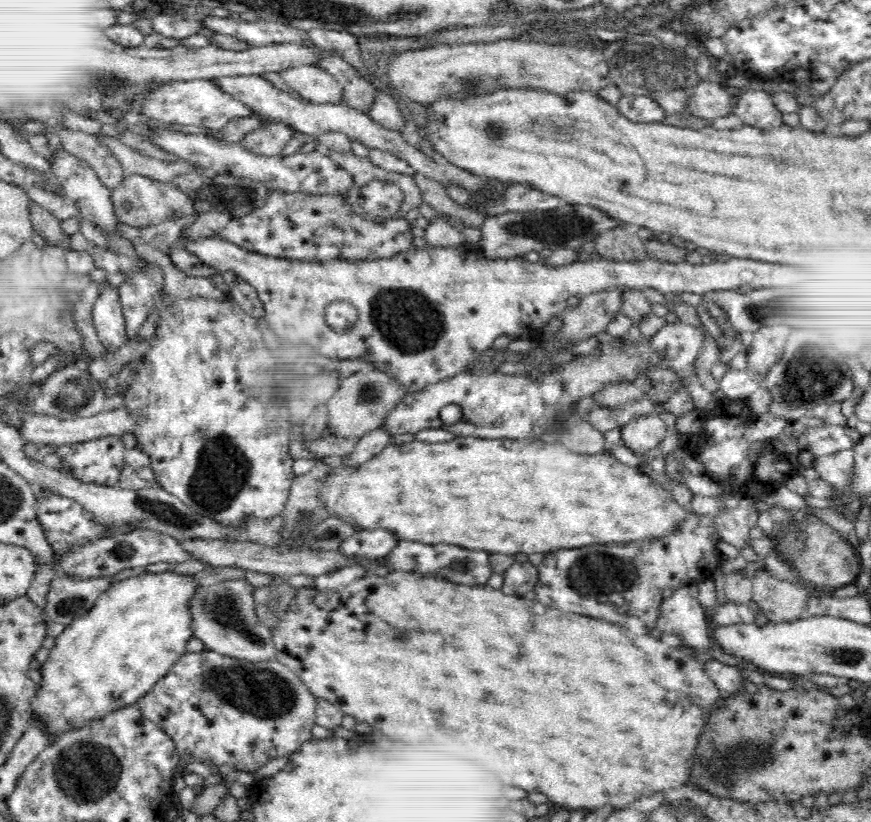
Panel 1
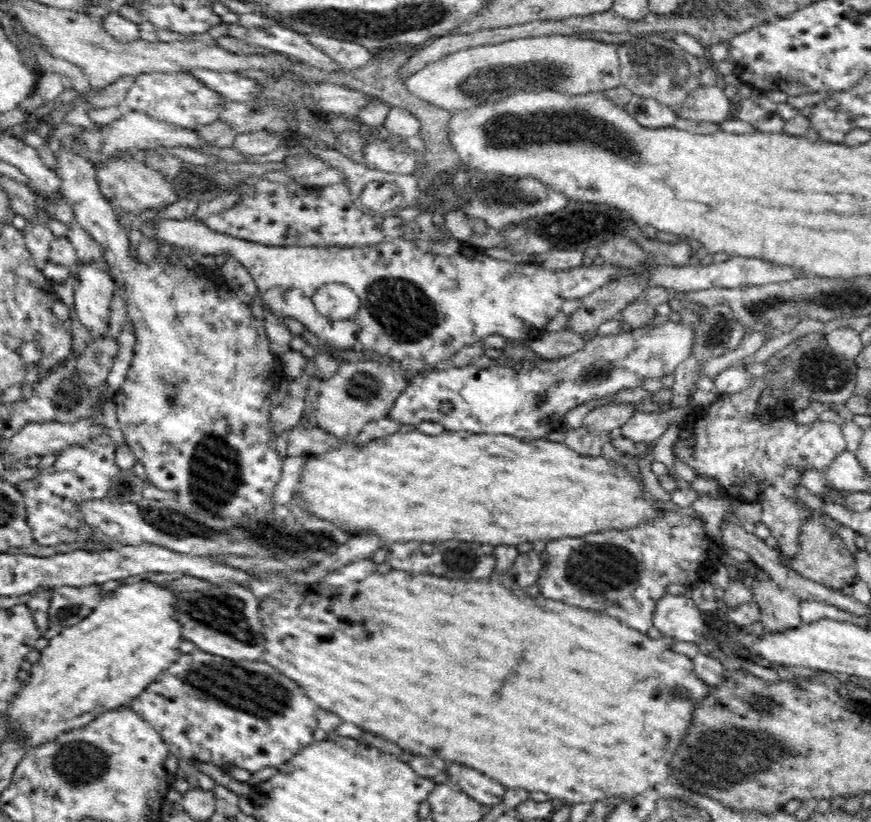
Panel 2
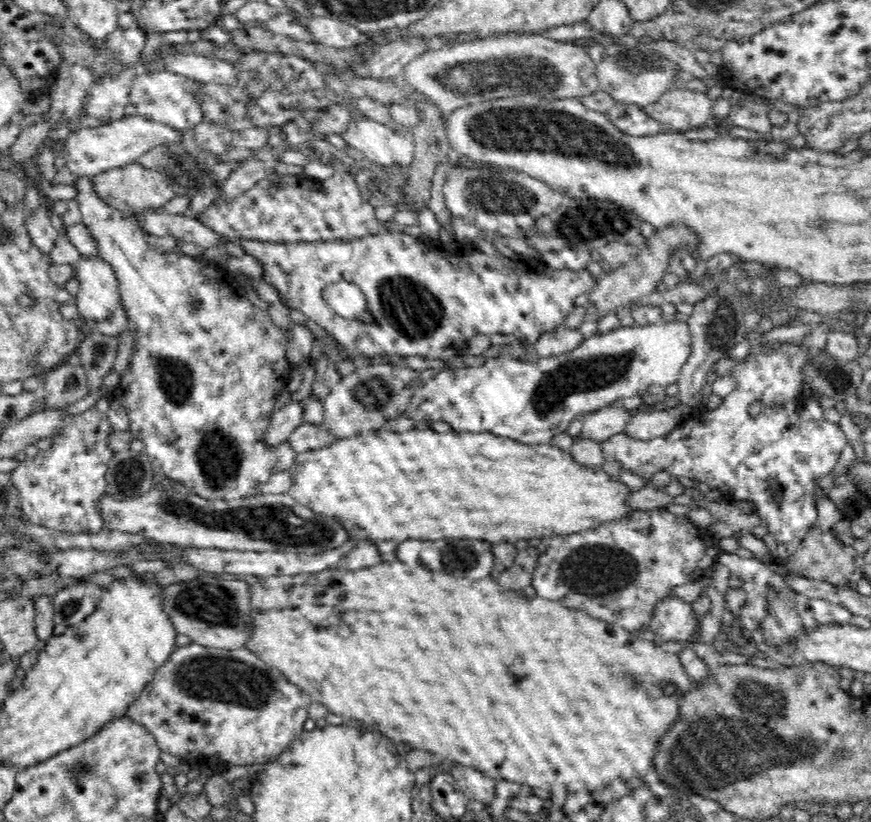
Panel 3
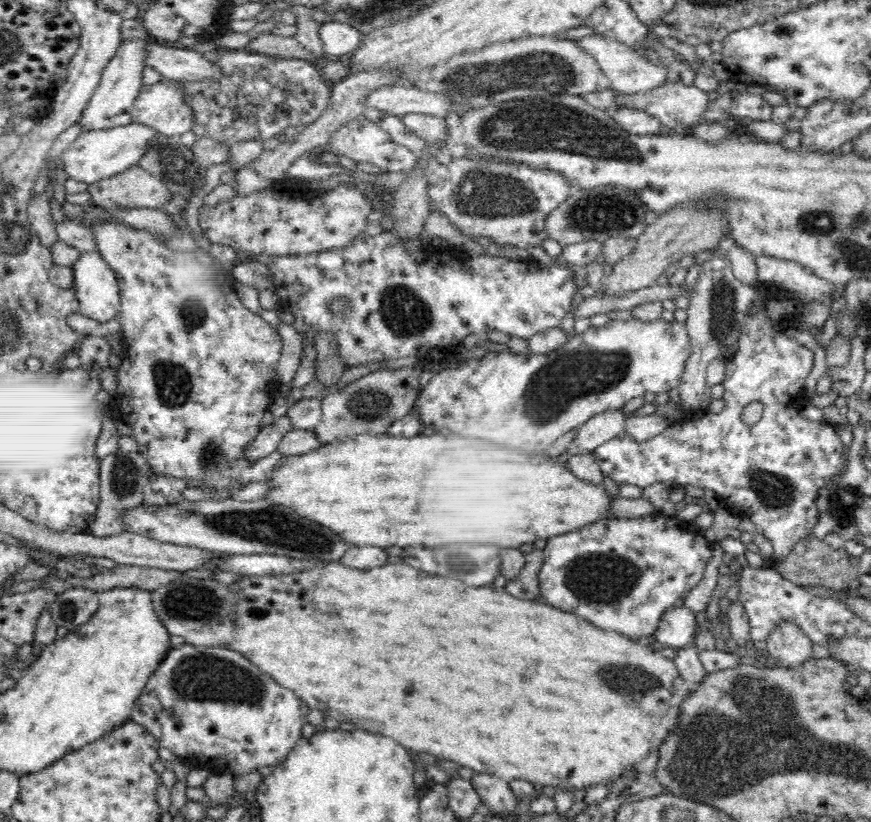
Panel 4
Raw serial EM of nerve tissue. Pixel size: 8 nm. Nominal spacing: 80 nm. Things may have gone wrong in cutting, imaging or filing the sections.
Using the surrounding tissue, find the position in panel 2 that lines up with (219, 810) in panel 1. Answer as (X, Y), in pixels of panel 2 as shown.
(219, 810)

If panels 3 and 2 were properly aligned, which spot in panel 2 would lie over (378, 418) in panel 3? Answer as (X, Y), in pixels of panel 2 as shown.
(369, 417)

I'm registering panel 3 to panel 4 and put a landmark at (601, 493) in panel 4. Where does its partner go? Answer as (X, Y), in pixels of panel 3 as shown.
(601, 488)

